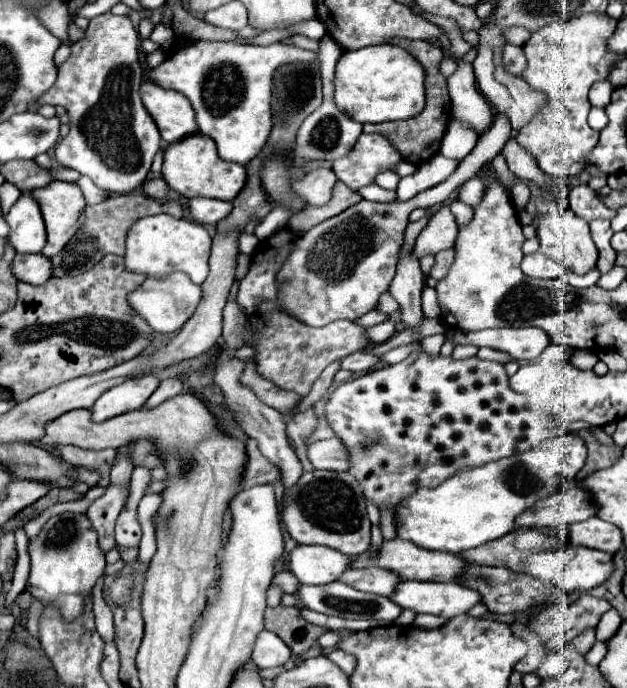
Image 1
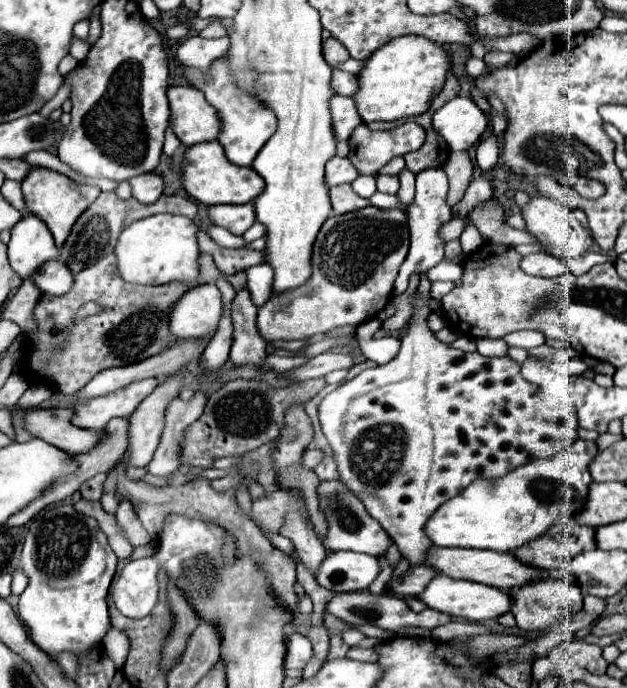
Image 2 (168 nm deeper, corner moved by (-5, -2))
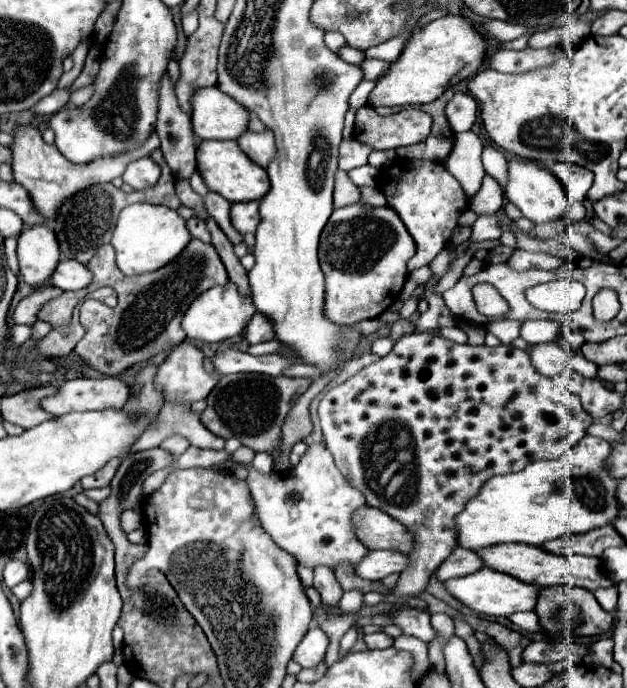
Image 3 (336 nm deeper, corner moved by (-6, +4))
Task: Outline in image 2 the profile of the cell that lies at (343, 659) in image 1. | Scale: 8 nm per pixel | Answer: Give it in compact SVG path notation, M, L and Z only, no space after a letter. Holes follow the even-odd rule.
M352 647L348 651L350 659L356 659L356 661L378 661L378 653L370 647L370 649L364 649L364 647Z

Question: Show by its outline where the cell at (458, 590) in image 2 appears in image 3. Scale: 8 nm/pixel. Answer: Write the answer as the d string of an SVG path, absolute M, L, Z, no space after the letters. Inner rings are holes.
M487 567L471 573L471 575L463 575L463 577L445 581L445 589L451 597L461 601L469 609L473 609L481 615L489 615L489 617L501 617L501 615L507 617L515 611L533 611L535 599L537 599L537 587L535 585L521 583L519 579L515 579L511 575L499 573L499 571L493 571Z

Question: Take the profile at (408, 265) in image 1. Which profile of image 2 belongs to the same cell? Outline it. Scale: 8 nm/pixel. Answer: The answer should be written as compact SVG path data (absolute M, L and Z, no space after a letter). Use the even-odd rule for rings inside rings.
M414 295L410 303L414 323L408 325L398 355L390 363L366 369L352 381L338 385L322 399L318 417L334 453L340 481L382 523L402 557L416 567L426 563L428 551L434 545L424 533L424 525L442 503L456 497L476 479L498 479L528 461L554 457L578 439L574 383L576 377L585 376L573 373L572 348L567 348L560 350L556 364L550 365L548 361L548 381L540 381L538 385L528 383L520 375L520 365L508 355L484 357L476 351L464 353L438 341L426 327L428 301Z

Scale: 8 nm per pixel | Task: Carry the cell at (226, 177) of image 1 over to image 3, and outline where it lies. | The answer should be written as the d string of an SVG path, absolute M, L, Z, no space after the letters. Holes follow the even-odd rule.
M201 141L197 147L197 171L205 185L227 201L259 201L269 191L269 175L255 165L237 145L237 141Z

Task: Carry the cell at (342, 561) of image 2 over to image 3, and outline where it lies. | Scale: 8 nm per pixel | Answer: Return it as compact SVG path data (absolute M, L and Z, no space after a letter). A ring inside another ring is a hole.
M369 551L359 563L353 565L353 573L361 579L379 581L389 573L401 573L407 567L407 555L391 551Z

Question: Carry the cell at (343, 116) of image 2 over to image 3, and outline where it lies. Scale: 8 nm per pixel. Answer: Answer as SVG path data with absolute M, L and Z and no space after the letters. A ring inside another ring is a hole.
M361 81L357 85L357 89L349 97L349 107L351 109L359 109L359 107L367 105L367 97L369 97L369 93L371 93L373 87L375 87L375 81Z

